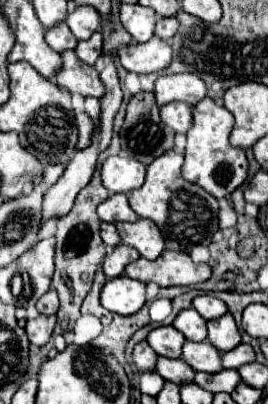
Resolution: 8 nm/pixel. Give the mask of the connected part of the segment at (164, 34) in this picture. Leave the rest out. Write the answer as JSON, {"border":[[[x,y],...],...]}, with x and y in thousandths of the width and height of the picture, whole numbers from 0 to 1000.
{"border":[[[634,42],[634,47],[590,47],[590,57],[582,57],[582,77],[575,77],[575,87],[582,92],[597,92],[597,97],[612,97],[612,101],[627,101],[634,97],[634,87],[649,87],[664,77],[664,47],[657,42]]]}

